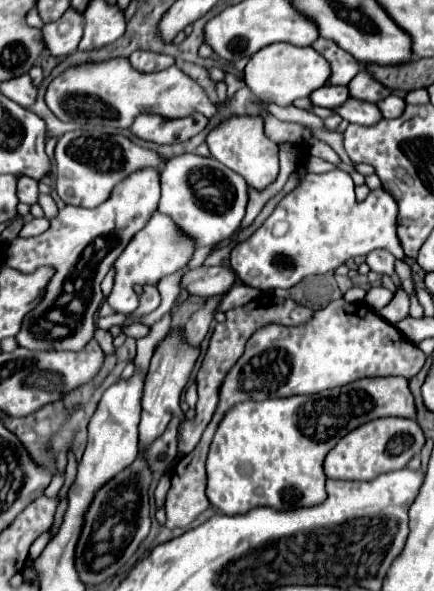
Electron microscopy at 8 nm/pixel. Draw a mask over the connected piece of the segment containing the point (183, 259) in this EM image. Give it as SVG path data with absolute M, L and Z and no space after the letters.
M155 213L153 219L149 221L149 225L131 239L127 249L115 261L115 265L113 265L115 267L115 285L113 285L113 291L107 299L107 303L113 307L115 313L123 313L123 315L133 313L139 305L135 287L157 285L165 275L171 275L177 269L185 267L189 263L191 255L193 255L193 241L189 237L181 235L181 231L177 231L177 227L173 227L173 221L169 217Z

